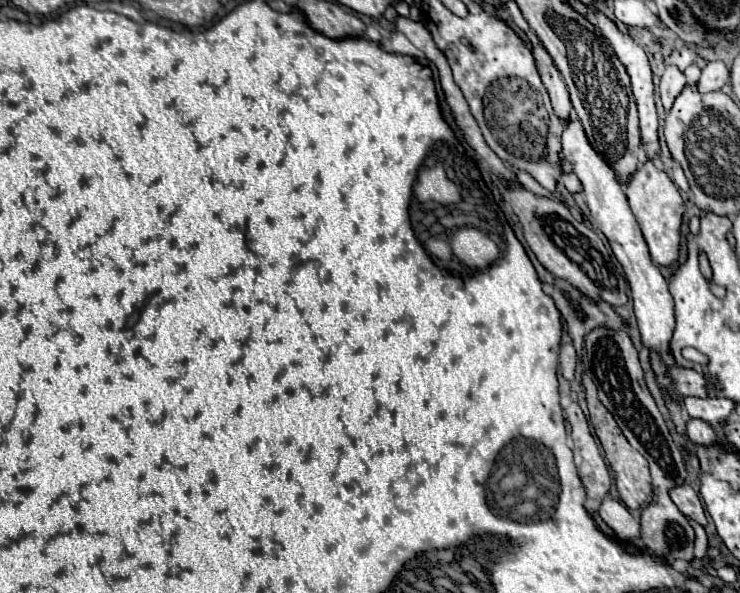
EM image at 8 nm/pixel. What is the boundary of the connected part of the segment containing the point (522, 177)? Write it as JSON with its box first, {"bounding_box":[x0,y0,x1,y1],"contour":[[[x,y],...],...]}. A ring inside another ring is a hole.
{"bounding_box":[513,170,556,200],"contour":[[[513,170],[518,177],[519,182],[528,190],[534,192],[537,195],[544,196],[556,200],[553,194],[543,188],[530,174],[525,171]]]}

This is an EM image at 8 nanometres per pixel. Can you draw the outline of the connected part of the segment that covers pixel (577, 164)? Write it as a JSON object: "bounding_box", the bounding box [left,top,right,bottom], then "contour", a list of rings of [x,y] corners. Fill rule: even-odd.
{"bounding_box":[562,111,712,397],"contour":[[[576,111],[570,113],[564,133],[562,133],[562,157],[570,159],[574,163],[574,173],[578,175],[578,179],[584,185],[584,195],[586,195],[586,205],[592,213],[592,219],[596,221],[596,225],[600,227],[600,231],[608,237],[608,243],[612,247],[612,253],[616,255],[616,259],[620,261],[620,265],[624,267],[626,279],[630,283],[630,291],[632,291],[632,301],[634,301],[634,313],[638,319],[638,327],[640,327],[640,335],[642,335],[642,343],[648,349],[656,349],[662,357],[662,361],[666,363],[666,367],[670,369],[668,375],[674,381],[674,389],[678,393],[678,397],[686,397],[686,395],[696,395],[696,397],[706,397],[708,393],[708,383],[712,383],[708,377],[704,377],[702,373],[694,371],[694,369],[682,369],[674,365],[672,355],[668,355],[668,341],[672,337],[672,329],[674,329],[674,303],[672,303],[672,295],[668,291],[668,283],[664,279],[664,275],[660,273],[658,265],[652,261],[650,253],[648,253],[648,245],[642,237],[642,231],[630,211],[628,199],[622,191],[622,183],[618,181],[614,169],[602,159],[600,153],[596,153],[582,129],[582,123],[576,117]]]}

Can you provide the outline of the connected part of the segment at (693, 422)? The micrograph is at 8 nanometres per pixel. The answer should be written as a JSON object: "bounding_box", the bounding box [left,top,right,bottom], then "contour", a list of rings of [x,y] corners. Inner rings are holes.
{"bounding_box":[688,417,720,445],"contour":[[[692,417],[688,421],[688,437],[690,437],[692,443],[706,443],[706,445],[710,445],[710,443],[720,439],[720,433],[710,423]]]}

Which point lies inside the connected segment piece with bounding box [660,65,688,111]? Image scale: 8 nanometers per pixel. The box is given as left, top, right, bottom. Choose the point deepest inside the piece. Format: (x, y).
(673, 81)

